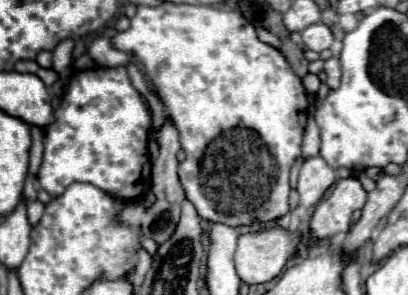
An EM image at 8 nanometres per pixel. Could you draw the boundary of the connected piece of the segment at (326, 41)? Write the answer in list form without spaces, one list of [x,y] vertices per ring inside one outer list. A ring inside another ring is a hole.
[[[322,22],[308,26],[308,28],[302,32],[302,40],[304,40],[306,48],[310,48],[310,50],[314,50],[314,52],[322,52],[322,50],[330,48],[332,42],[334,42],[330,28],[328,28],[326,24],[322,24]]]

